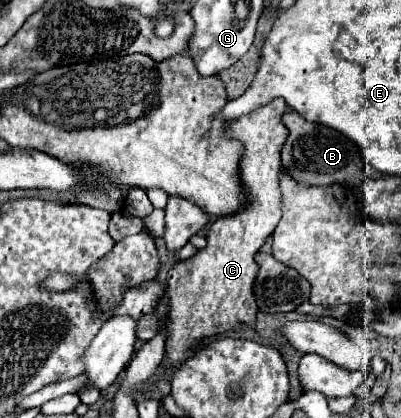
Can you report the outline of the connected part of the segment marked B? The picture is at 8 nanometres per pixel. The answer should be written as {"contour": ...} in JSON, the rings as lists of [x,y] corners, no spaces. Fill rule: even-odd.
{"contour":[[[287,111],[283,115],[283,125],[289,129],[289,137],[283,145],[281,159],[283,159],[283,169],[291,173],[293,179],[307,183],[307,185],[331,185],[331,183],[341,183],[341,185],[359,185],[365,179],[365,159],[357,143],[347,141],[339,131],[305,121],[299,113]]]}

